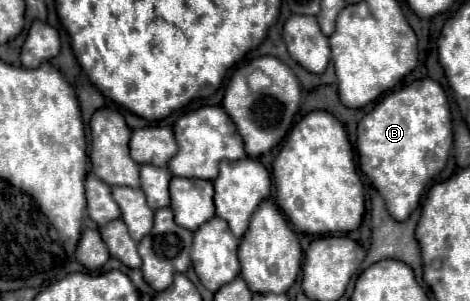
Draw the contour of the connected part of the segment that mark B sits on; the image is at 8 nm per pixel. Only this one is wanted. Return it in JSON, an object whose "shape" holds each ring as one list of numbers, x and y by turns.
{"shape":[[429,77,383,95,357,127,361,171,385,197,387,211,395,221,407,221,407,217,419,207,423,191,447,165,451,147,453,125,447,95,443,87]]}

